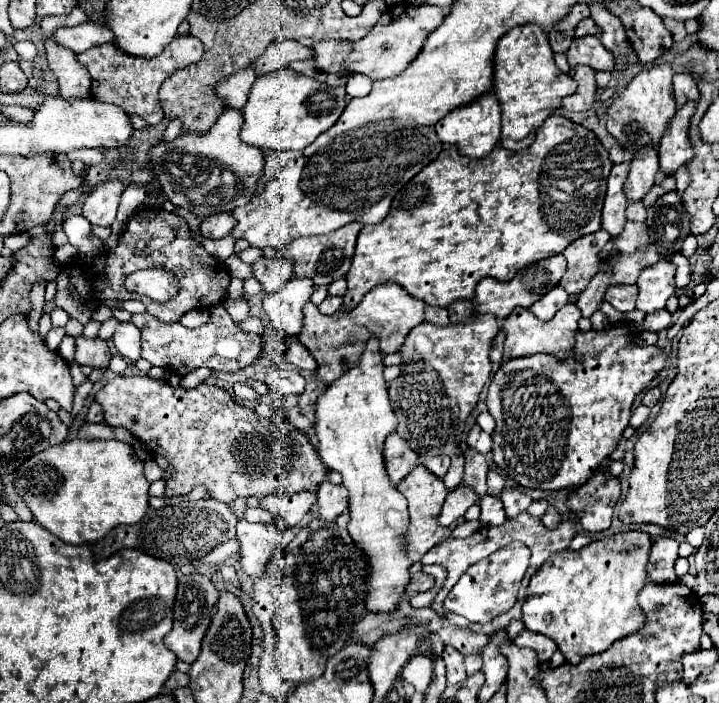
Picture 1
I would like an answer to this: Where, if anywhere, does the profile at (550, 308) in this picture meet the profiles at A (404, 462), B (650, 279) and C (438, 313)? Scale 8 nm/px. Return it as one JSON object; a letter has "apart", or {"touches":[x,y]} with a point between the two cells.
{"A":"apart","B":"apart","C":"apart"}

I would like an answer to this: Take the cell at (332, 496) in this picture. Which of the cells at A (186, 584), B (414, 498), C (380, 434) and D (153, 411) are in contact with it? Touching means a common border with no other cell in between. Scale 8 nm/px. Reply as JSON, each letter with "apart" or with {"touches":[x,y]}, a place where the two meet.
{"A":"apart","B":"apart","C":{"touches":[349,495]},"D":{"touches":[319,484]}}

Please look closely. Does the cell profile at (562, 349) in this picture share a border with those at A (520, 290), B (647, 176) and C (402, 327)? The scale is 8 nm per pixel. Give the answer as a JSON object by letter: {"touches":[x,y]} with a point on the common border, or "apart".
{"A":{"touches":[513,312]},"B":"apart","C":"apart"}

